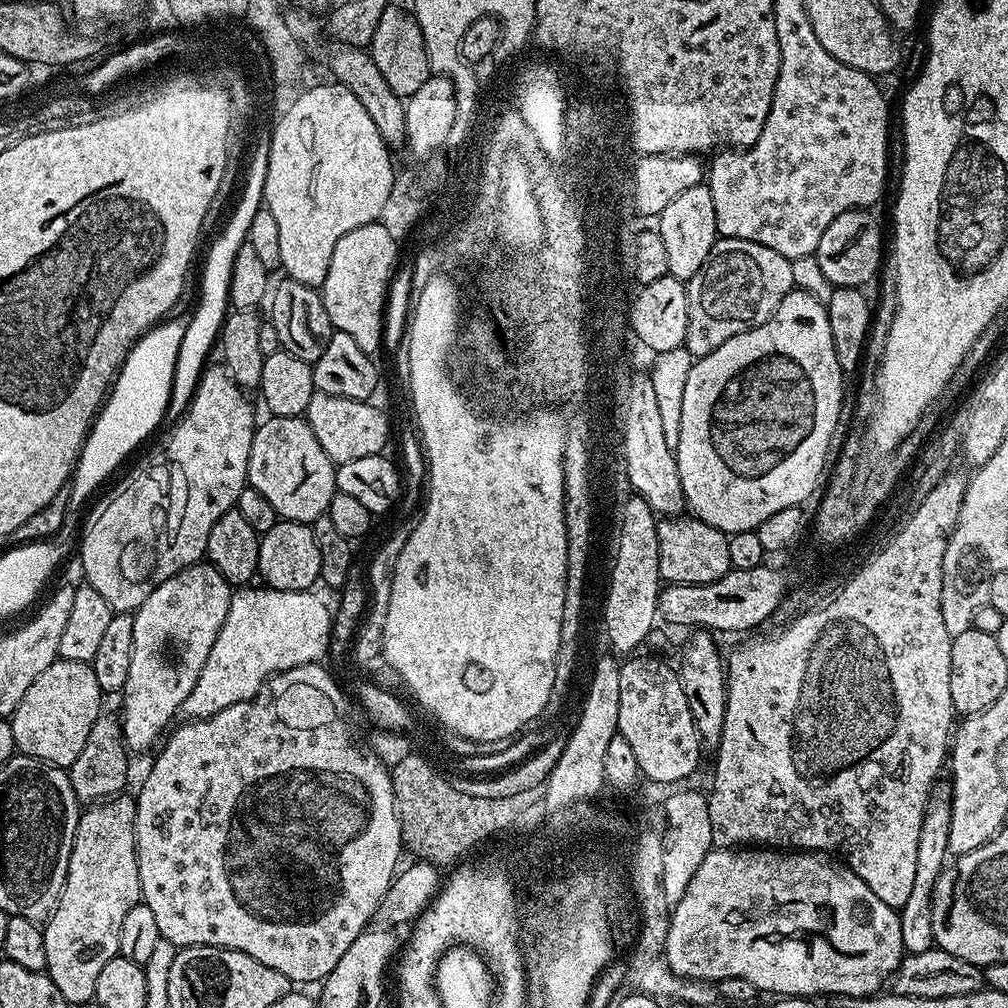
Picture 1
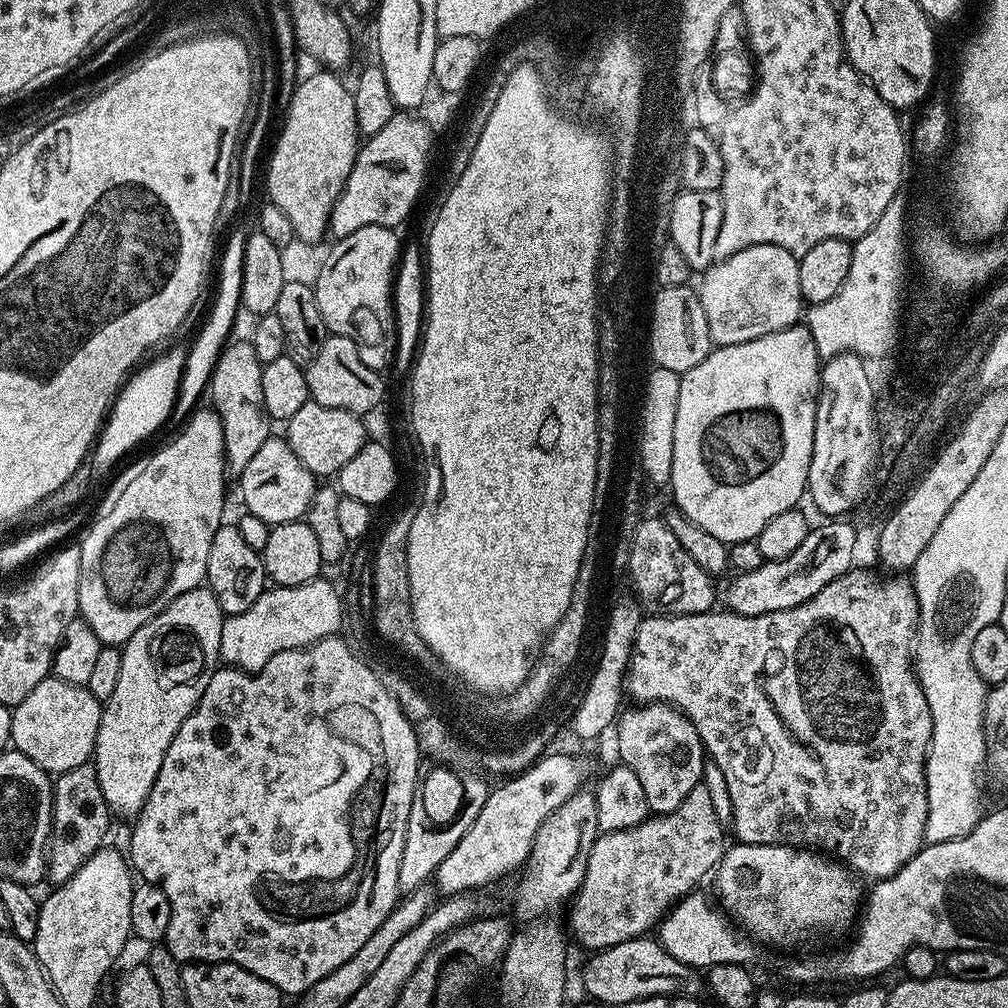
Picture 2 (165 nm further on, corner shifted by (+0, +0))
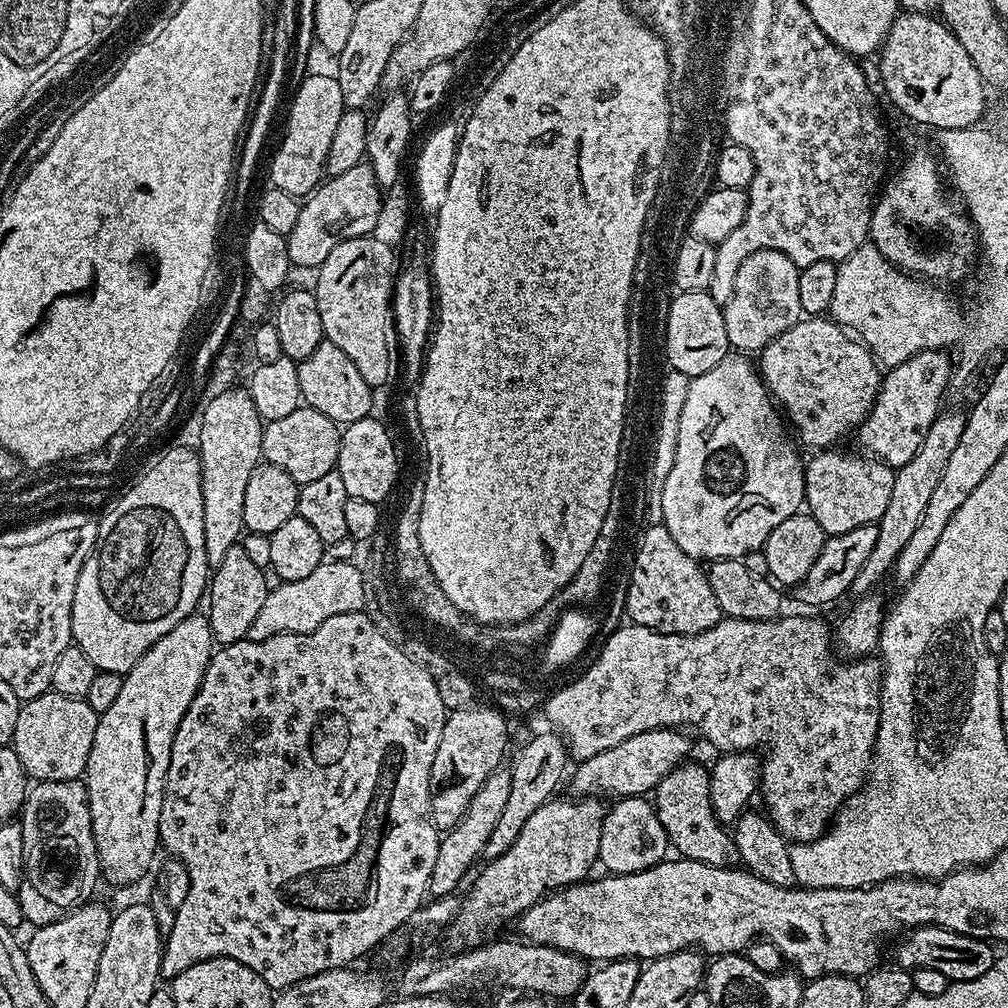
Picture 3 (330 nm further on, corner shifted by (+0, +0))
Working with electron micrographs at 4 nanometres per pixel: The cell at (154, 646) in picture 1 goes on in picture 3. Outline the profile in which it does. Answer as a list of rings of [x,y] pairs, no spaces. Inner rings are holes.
[[[193,614],[182,618],[170,634],[162,634],[150,650],[124,676],[122,691],[110,705],[110,710],[99,713],[100,721],[94,730],[94,746],[90,746],[86,783],[90,818],[94,830],[94,842],[100,859],[103,879],[112,884],[132,884],[152,864],[158,853],[160,831],[158,822],[162,814],[164,779],[170,766],[170,750],[174,746],[174,734],[198,694],[198,686],[204,677],[206,666],[214,651],[212,631],[207,615]]]

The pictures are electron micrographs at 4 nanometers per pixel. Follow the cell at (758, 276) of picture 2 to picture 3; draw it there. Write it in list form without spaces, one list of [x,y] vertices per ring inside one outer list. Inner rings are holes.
[[[758,250],[738,266],[738,278],[734,278],[734,294],[730,294],[730,302],[722,305],[726,322],[726,338],[729,345],[740,354],[759,354],[766,345],[774,342],[778,334],[790,330],[802,319],[802,302],[798,299],[798,278],[800,269],[786,254],[778,250]]]

